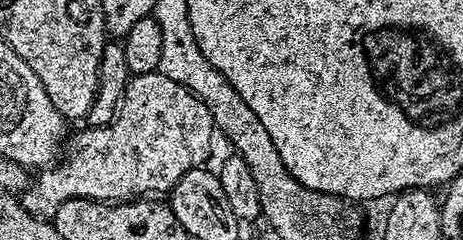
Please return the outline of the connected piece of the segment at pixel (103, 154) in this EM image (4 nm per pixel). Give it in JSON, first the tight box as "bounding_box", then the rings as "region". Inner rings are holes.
{"bounding_box":[23,72,215,220],"region":[[[156,72],[134,73],[113,122],[106,126],[89,126],[84,129],[73,139],[68,139],[64,157],[56,164],[42,169],[38,173],[41,175],[38,178],[36,175],[24,191],[23,205],[33,218],[52,220],[64,202],[76,198],[93,198],[96,202],[112,204],[127,202],[138,196],[168,195],[173,186],[179,184],[183,176],[187,176],[187,172],[200,170],[208,163],[205,161],[213,150],[213,134],[215,135],[213,117],[204,100],[195,96],[183,84],[175,84],[175,80],[167,80],[167,76]]]}

